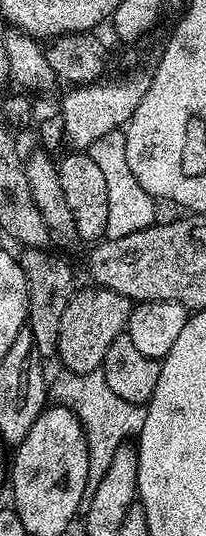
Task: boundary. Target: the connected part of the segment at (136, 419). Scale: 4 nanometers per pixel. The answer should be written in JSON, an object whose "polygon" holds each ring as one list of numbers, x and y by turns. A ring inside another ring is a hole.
{"polygon":[[101,370,83,374,61,374,51,386,52,401,67,407,79,420,88,446,88,478,90,483,96,484,106,474,117,451,122,449,122,441,129,437,132,431,134,433,141,430,148,407,133,406,120,400,108,387]]}

